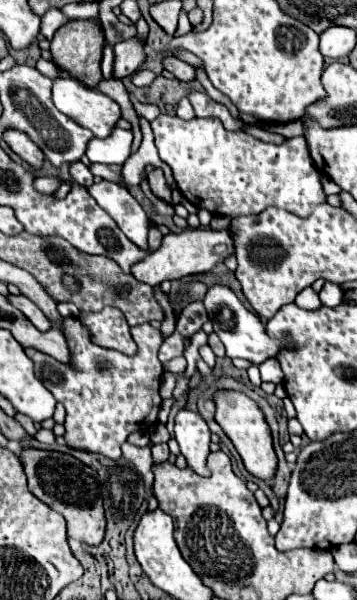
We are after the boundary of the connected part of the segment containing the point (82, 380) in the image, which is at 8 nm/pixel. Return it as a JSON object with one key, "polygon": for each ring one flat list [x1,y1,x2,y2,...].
{"polygon":[[64,319,62,331,70,349,70,363,60,363,46,353,36,353,36,349,26,349,26,355,34,361,36,377,66,409,66,445,100,453,108,459,120,459,120,445,126,437,134,431,152,429,158,419,162,405,158,389,164,373,158,361,158,349,164,343,164,335,150,323,138,325,138,353,128,357,92,343,88,327,80,319]]}

